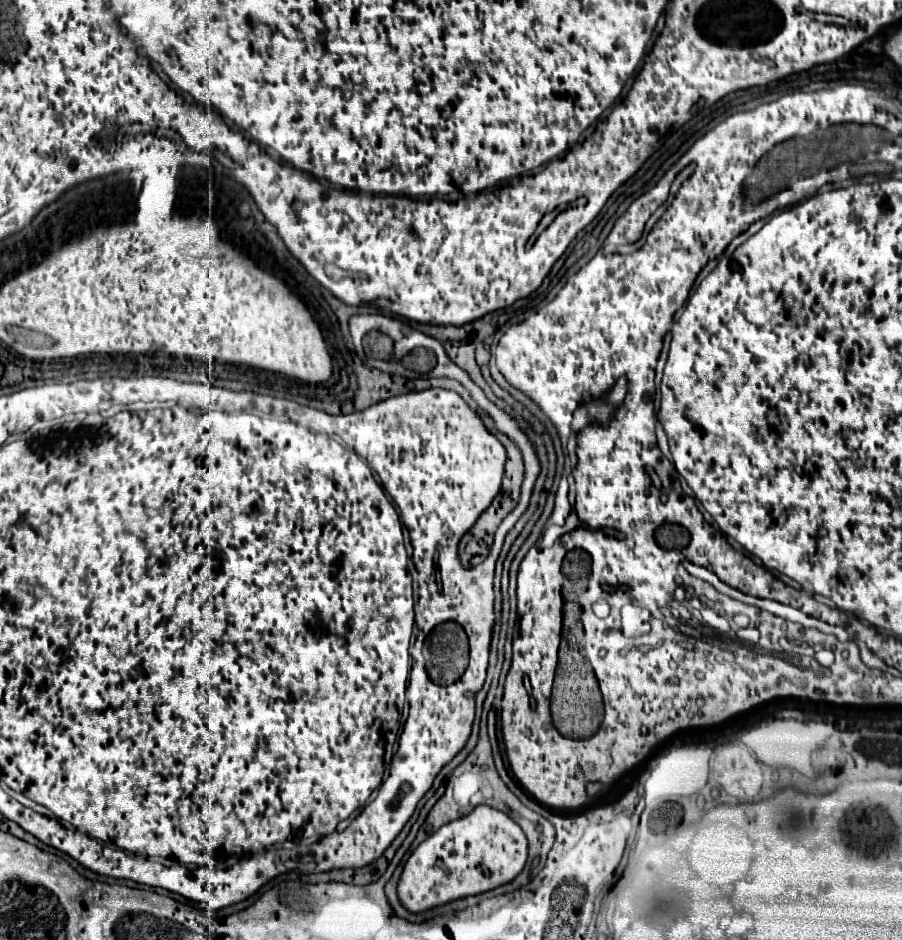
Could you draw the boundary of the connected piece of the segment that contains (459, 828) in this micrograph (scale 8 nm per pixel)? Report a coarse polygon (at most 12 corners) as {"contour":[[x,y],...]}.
{"contour":[[477,806],[409,856],[397,892],[423,912],[511,882],[527,838]]}

